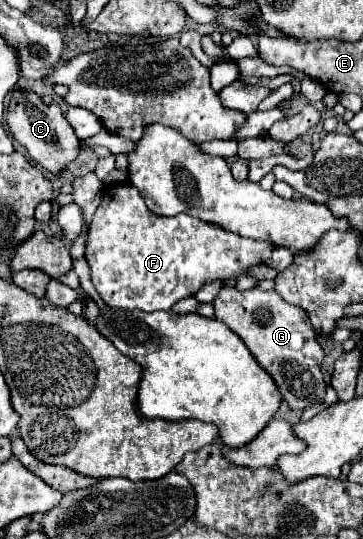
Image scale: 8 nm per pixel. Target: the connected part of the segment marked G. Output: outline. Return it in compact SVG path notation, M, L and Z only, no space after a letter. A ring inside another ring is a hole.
M223 286L213 300L215 318L227 324L249 348L257 364L273 376L281 396L293 410L305 410L325 396L325 382L321 376L321 360L323 350L313 336L313 328L305 320L305 312L301 308L281 300L281 294L275 290L237 290L231 286Z

